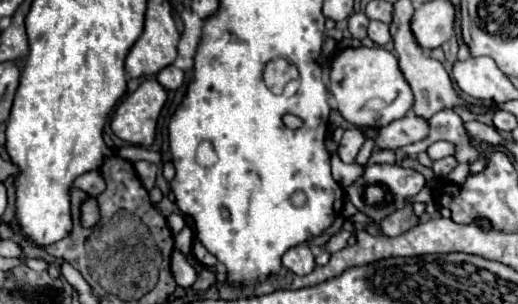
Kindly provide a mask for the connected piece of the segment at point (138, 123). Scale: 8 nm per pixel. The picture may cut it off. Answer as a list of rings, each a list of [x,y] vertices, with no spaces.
[[[156,79],[142,81],[134,93],[126,95],[118,103],[112,131],[132,145],[150,147],[154,143],[156,121],[166,99],[168,93]]]

